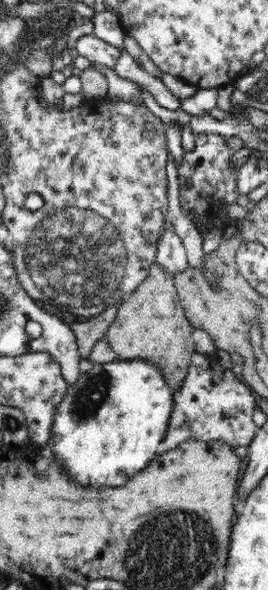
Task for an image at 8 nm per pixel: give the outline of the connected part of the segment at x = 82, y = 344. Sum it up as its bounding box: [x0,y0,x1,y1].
[68,304,118,360]

